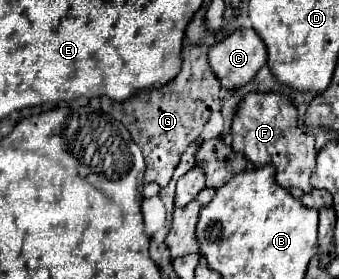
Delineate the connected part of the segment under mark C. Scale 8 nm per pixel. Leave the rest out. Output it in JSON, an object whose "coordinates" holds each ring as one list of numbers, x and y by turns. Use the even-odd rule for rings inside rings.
{"coordinates":[[241,27,209,49,209,65,225,89,249,83,265,63,267,47,253,29]]}

